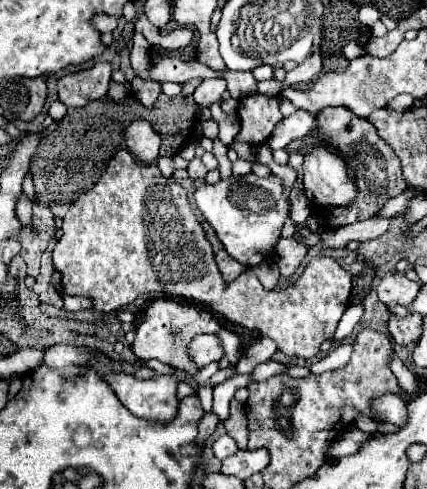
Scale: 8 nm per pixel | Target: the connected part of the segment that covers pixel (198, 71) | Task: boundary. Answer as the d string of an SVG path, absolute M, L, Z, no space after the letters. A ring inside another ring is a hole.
M163 57L159 63L149 63L147 67L149 79L155 83L163 81L175 81L175 83L185 83L189 79L209 79L209 77L221 77L221 73L209 69L207 65L199 63L197 59L193 61L181 61L179 57Z

